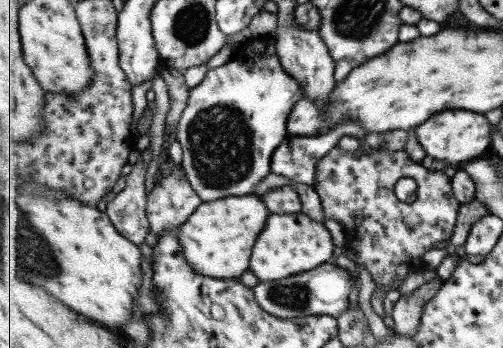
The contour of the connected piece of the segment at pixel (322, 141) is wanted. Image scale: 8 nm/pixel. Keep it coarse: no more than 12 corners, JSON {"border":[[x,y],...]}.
{"border":[[347,120],[316,137],[290,136],[271,172],[317,188],[317,166],[345,136],[363,140],[364,124]]}

